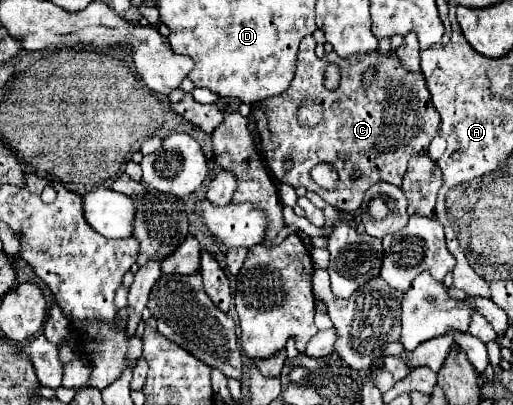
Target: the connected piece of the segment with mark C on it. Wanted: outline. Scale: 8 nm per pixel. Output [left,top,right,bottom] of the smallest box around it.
[251,36,441,212]

